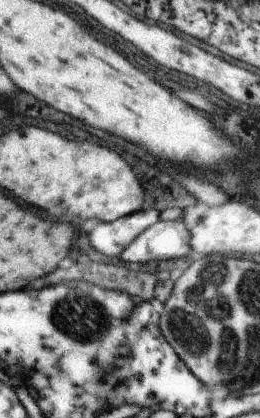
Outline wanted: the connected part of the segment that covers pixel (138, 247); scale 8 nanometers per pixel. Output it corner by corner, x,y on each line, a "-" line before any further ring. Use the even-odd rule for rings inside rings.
182,219
160,221
148,228
134,244
124,250
121,258
126,262
152,262
152,260
172,260
192,255
190,234

